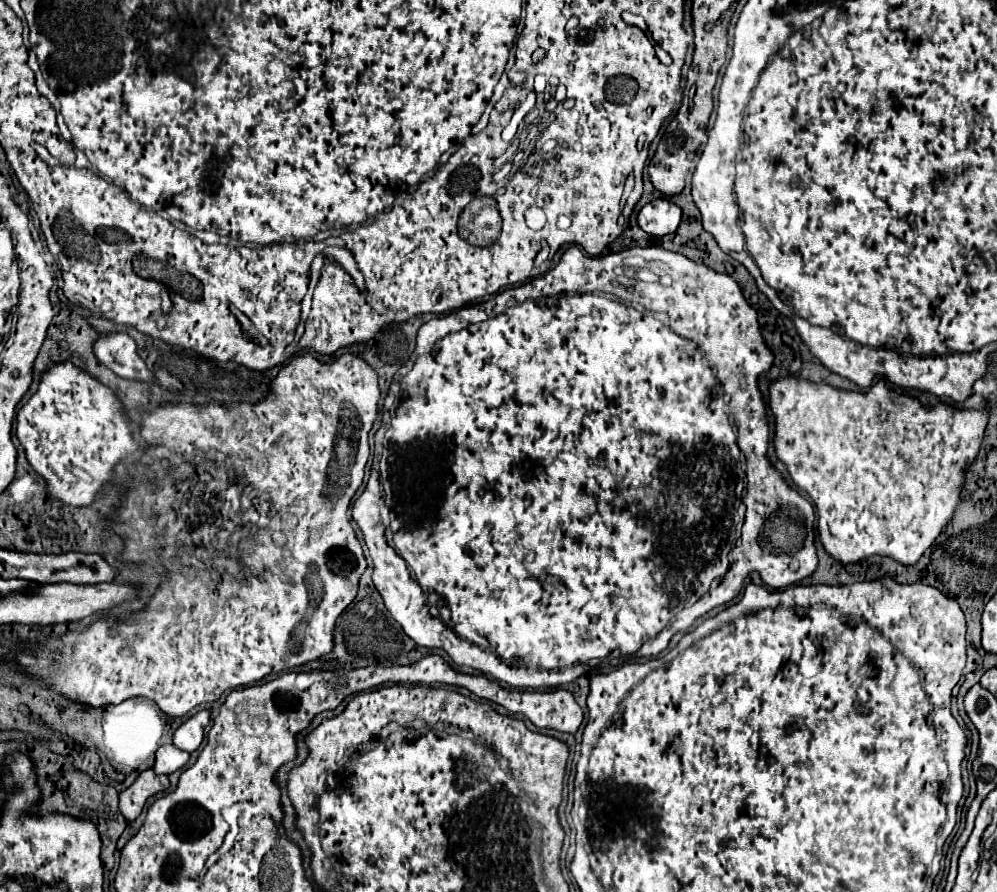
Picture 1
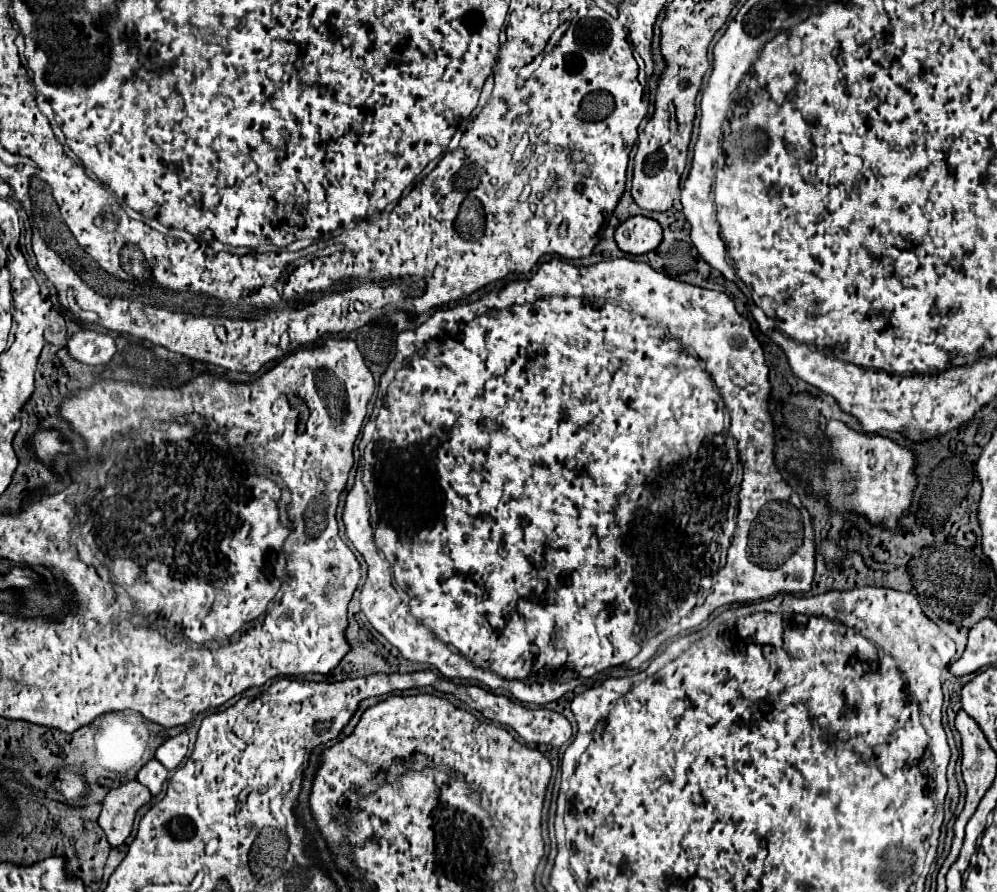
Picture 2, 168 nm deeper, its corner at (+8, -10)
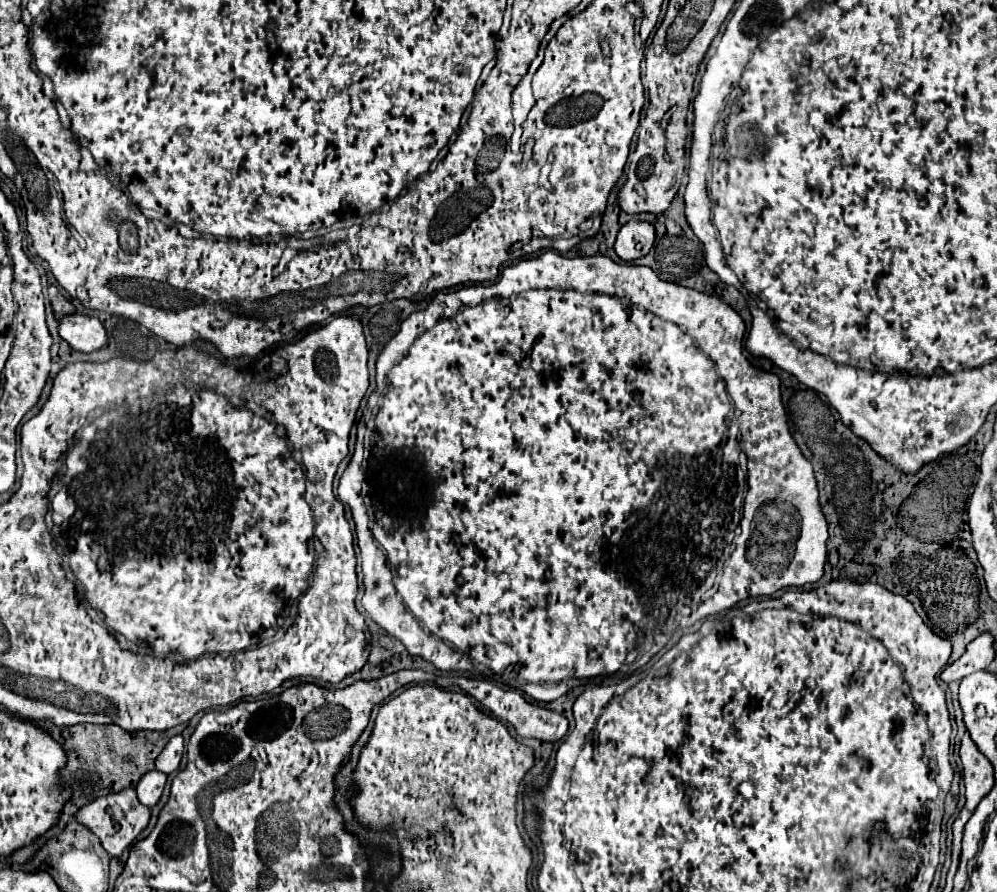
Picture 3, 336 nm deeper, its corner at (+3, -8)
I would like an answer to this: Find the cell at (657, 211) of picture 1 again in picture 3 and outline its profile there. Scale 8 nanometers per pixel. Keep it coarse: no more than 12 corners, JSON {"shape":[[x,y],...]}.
{"shape":[[649,221],[621,227],[615,253],[633,261],[649,253],[655,227]]}

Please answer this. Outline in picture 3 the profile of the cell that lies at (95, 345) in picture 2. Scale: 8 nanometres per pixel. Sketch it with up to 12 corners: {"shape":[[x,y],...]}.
{"shape":[[95,315],[61,319],[59,335],[77,351],[107,345],[107,331]]}

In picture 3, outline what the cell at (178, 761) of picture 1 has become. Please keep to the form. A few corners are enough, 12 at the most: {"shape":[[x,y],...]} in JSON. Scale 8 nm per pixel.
{"shape":[[147,771],[137,785],[137,797],[153,807],[163,793],[167,775]]}

